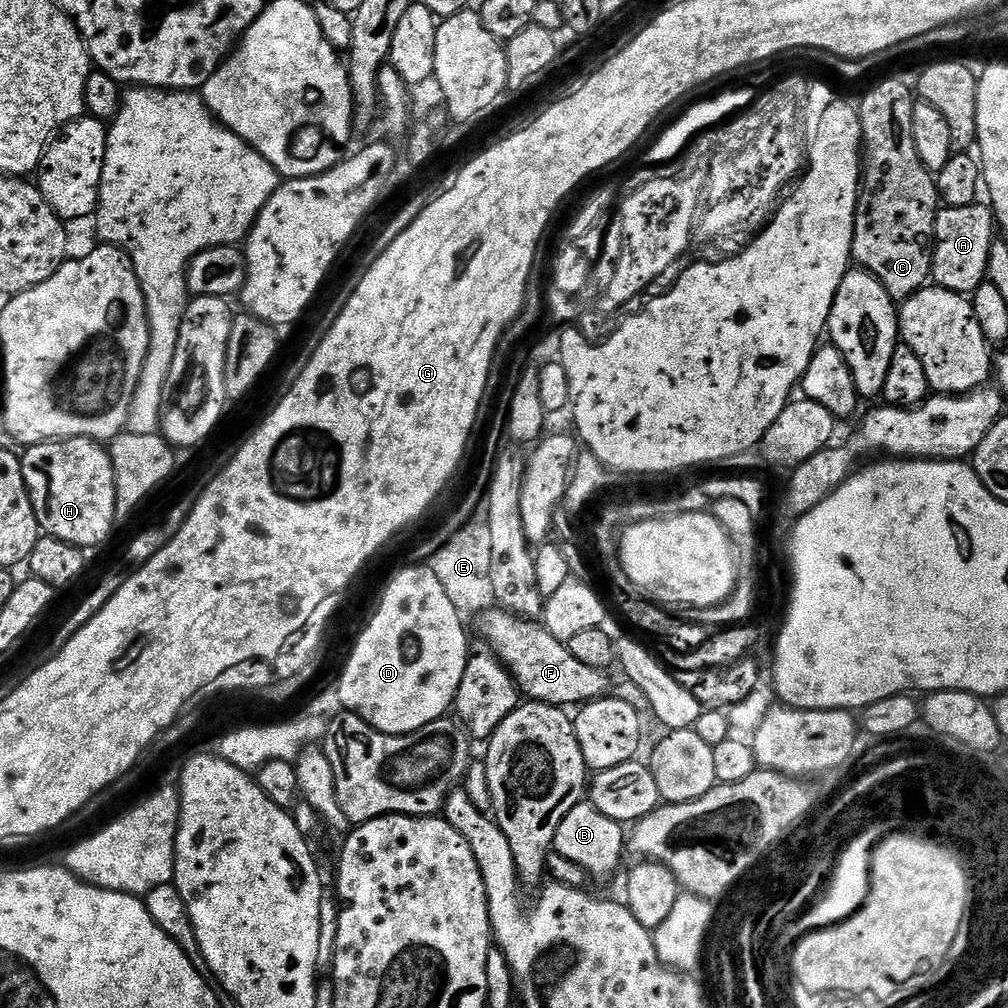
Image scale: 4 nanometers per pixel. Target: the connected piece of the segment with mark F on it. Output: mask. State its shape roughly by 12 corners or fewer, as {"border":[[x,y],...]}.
{"border":[[479,613],[489,649],[529,701],[583,705],[609,691],[543,623]]}

